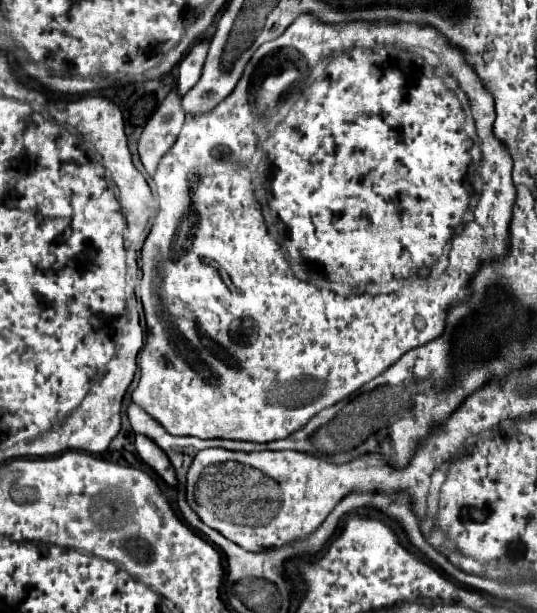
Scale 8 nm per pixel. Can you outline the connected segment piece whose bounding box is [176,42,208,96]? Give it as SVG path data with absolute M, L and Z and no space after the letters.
M198 42L188 56L180 62L180 76L178 76L178 96L184 96L202 76L202 66L206 60L208 52L208 42Z

